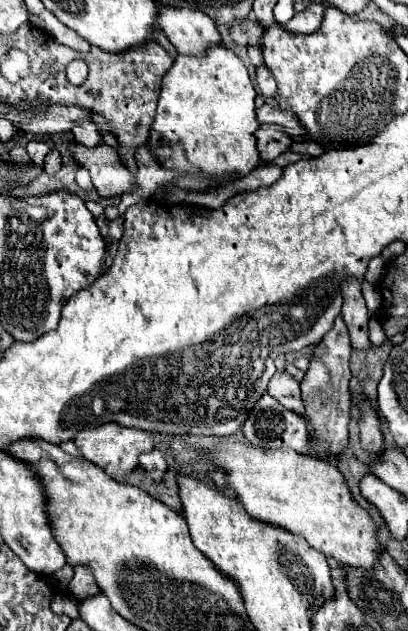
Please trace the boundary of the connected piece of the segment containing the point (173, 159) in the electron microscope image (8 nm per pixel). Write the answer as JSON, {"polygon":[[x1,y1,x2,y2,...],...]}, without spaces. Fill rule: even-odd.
{"polygon":[[210,45,204,55,176,55,172,69,162,79,162,91,158,99,158,113,152,123,160,143,150,143,154,155,164,167,174,167,188,175,204,173,208,179,226,175,248,175,258,167,260,155,256,149,254,131,258,121,254,115,254,85,250,81,246,65,224,45]]}

